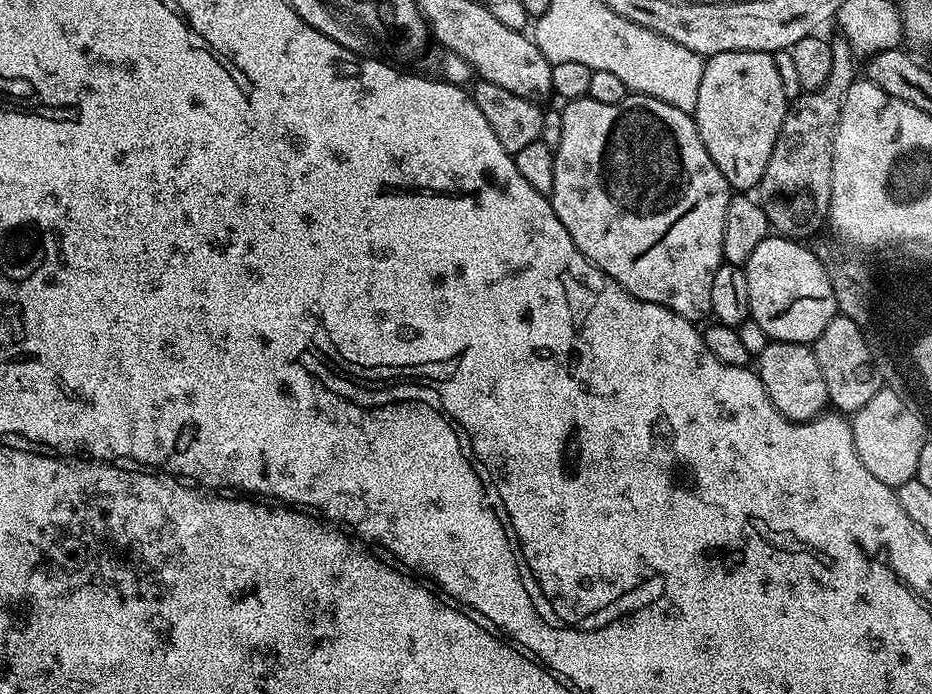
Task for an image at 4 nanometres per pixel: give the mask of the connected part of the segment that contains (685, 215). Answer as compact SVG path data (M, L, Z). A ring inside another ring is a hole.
M630 94L622 102L607 104L594 102L590 99L570 100L563 105L560 117L562 118L562 142L554 150L554 186L552 187L552 208L558 214L562 226L566 226L566 234L578 246L582 255L598 270L602 270L618 286L622 286L629 294L639 300L654 302L658 306L676 312L682 318L693 322L711 313L710 286L714 286L714 274L725 263L724 258L724 227L726 226L726 206L732 201L733 193L728 187L726 178L714 166L710 154L696 128L696 121L689 113L678 110L658 98L650 98L639 94Z

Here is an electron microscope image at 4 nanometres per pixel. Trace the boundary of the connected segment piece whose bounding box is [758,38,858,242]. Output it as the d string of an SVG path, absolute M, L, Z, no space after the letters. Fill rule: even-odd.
M842 38L833 39L831 46L830 78L826 78L826 82L818 90L804 92L789 103L788 113L782 122L782 130L778 134L776 145L770 154L770 162L766 166L766 174L758 185L758 199L764 205L769 229L775 235L785 236L787 240L804 242L807 241L807 236L815 237L825 227L828 218L832 181L832 143L836 137L836 127L840 121L840 111L848 88L858 79L855 68L857 61L850 46Z

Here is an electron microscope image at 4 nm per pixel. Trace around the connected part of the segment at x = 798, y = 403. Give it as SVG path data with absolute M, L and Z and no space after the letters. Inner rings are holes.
M771 341L758 357L758 364L758 375L770 402L774 402L786 419L795 422L815 421L829 407L826 382L822 382L818 358L809 345Z

